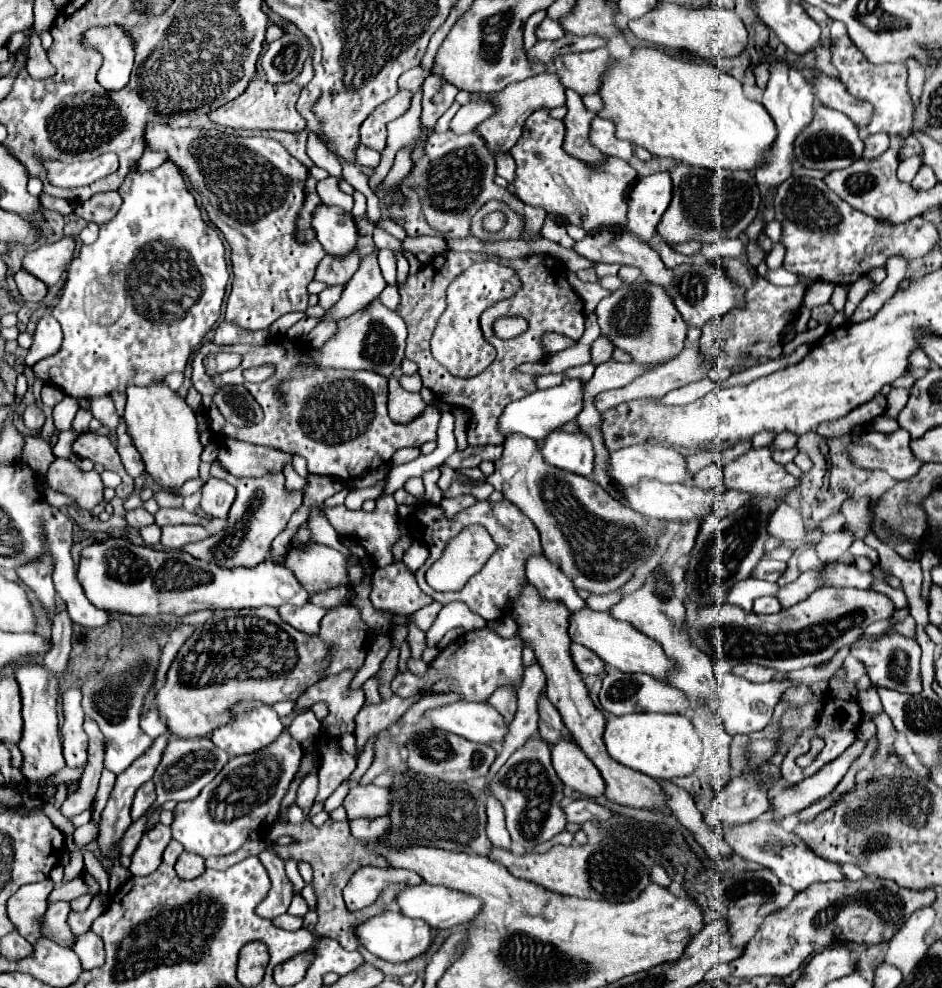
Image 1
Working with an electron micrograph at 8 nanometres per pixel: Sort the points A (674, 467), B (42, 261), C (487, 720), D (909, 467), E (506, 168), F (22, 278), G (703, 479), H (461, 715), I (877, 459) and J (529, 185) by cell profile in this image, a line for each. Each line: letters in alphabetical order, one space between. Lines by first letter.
A
B
C H
D I
E
F
G
J

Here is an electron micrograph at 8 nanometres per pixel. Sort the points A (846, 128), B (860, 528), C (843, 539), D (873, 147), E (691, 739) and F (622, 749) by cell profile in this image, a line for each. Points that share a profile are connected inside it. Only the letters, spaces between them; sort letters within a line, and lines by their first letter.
A
B
C
D
E F

